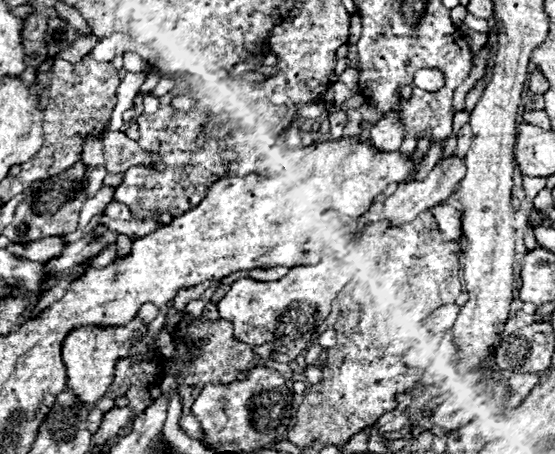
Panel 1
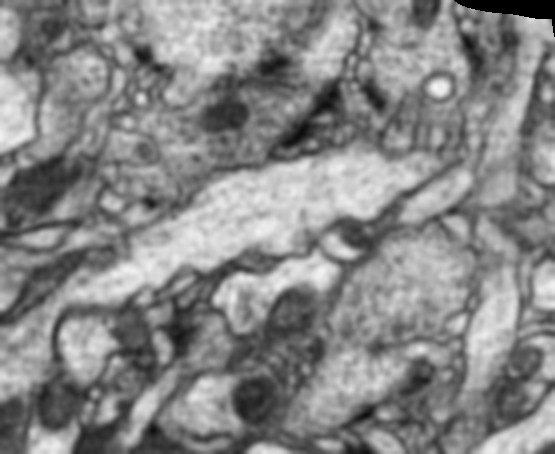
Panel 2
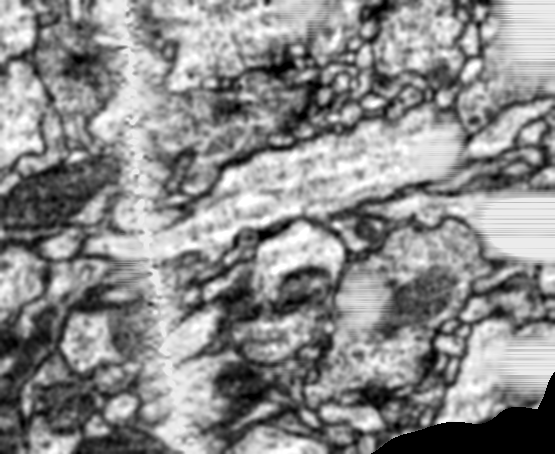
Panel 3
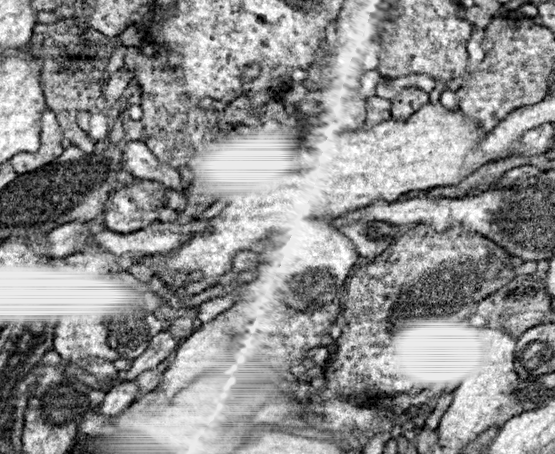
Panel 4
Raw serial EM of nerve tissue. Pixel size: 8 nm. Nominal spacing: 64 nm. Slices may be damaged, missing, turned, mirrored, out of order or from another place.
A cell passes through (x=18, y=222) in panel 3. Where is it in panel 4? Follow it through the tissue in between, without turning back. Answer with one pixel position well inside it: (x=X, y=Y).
(x=77, y=186)

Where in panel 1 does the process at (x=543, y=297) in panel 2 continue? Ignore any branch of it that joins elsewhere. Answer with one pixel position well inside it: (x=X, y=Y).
(x=546, y=280)

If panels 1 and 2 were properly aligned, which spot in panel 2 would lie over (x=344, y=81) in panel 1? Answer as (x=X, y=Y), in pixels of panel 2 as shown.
(x=353, y=90)

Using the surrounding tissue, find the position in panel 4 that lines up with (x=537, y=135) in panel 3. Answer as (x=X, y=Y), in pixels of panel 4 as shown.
(x=543, y=138)

